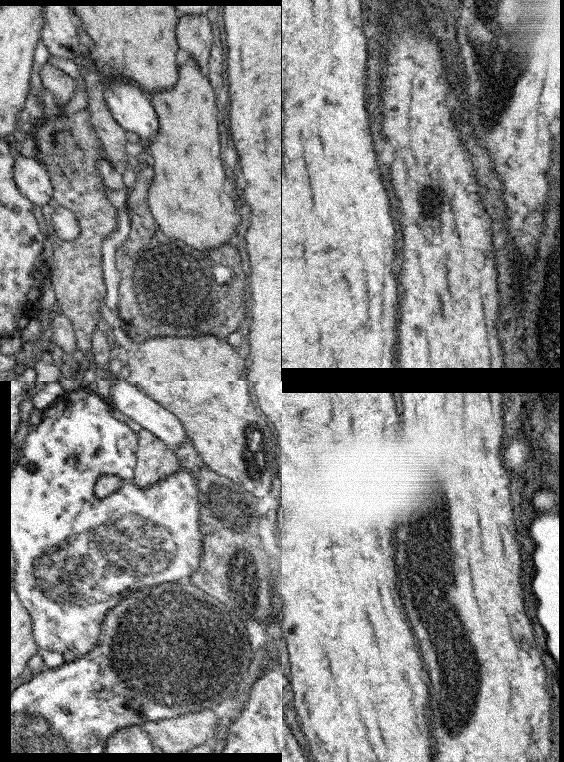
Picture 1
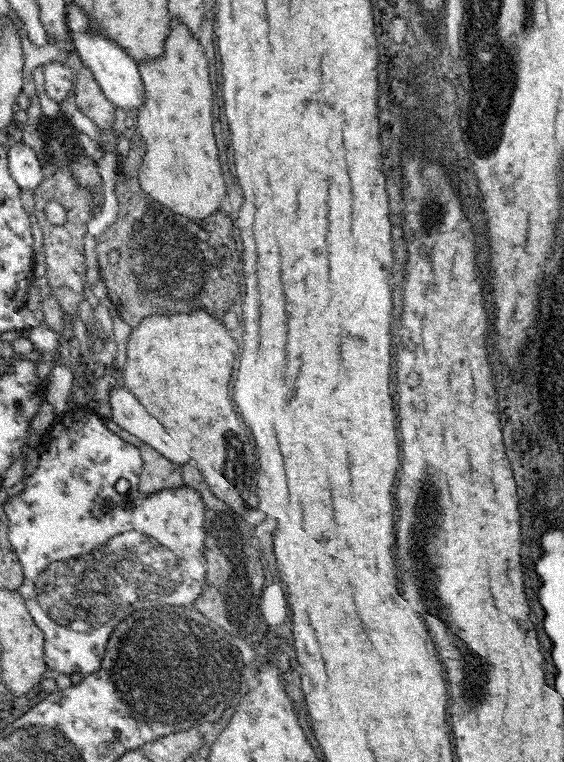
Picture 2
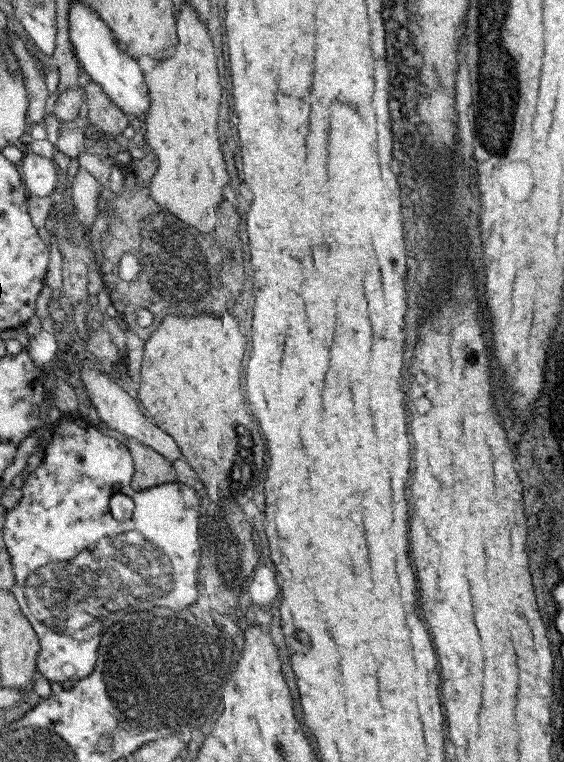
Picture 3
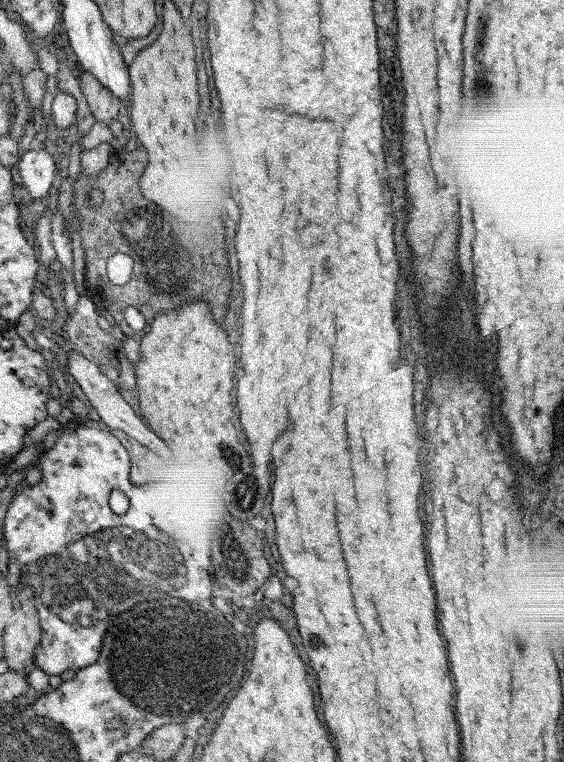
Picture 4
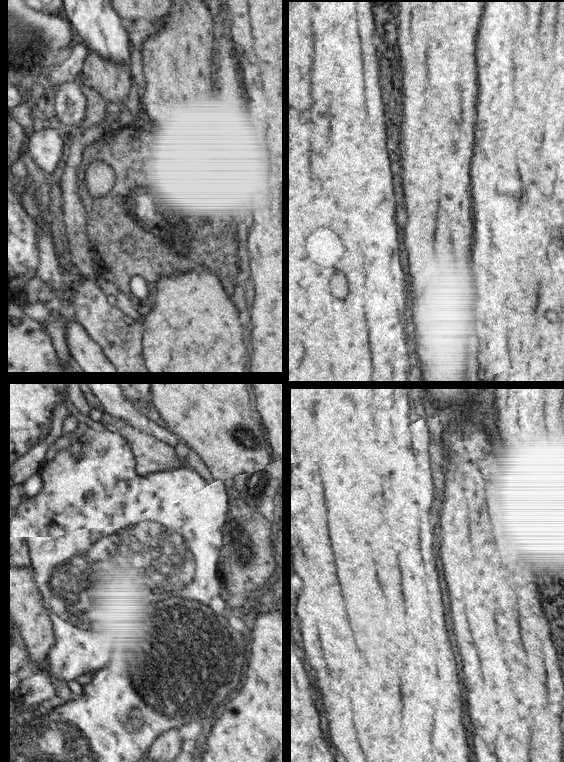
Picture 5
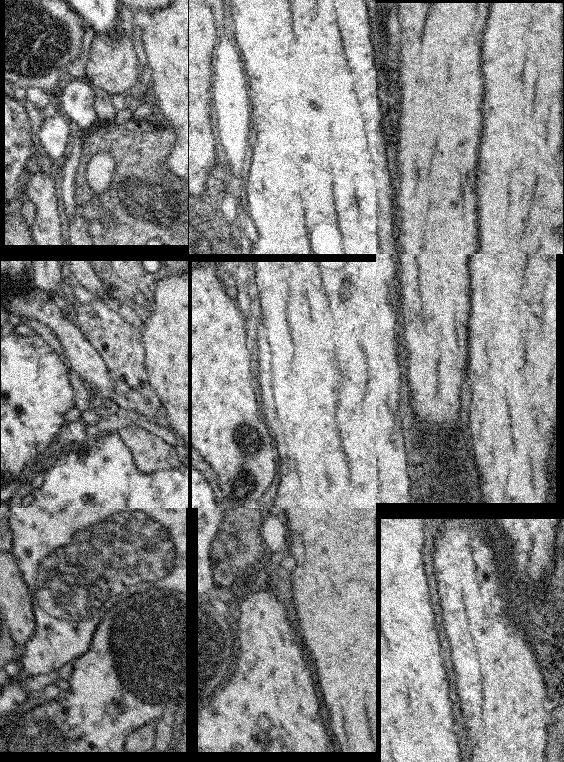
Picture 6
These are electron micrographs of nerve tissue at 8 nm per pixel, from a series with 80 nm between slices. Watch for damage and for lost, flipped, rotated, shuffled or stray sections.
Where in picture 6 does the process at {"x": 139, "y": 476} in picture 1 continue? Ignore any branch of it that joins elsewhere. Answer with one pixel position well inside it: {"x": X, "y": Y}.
{"x": 151, "y": 454}

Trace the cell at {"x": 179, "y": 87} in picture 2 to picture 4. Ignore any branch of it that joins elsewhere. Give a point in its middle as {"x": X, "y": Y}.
{"x": 163, "y": 102}

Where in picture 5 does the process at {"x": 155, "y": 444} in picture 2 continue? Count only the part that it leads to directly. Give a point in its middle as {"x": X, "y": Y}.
{"x": 88, "y": 353}

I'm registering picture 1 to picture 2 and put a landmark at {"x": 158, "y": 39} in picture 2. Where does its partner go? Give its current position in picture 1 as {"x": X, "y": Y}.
{"x": 168, "y": 61}

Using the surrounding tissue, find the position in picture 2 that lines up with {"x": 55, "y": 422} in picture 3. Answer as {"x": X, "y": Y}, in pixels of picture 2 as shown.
{"x": 64, "y": 419}

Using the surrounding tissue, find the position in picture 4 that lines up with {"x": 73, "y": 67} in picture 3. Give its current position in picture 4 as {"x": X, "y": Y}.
{"x": 69, "y": 62}

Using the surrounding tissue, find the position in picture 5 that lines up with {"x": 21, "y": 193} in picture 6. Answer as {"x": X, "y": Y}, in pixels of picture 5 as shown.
{"x": 16, "y": 195}

